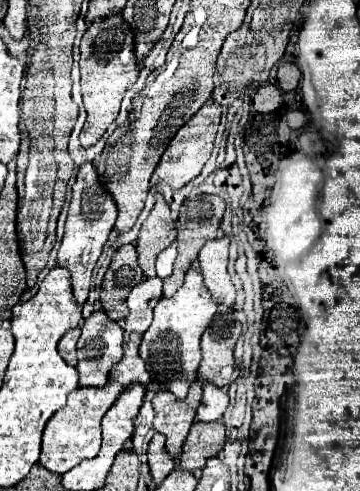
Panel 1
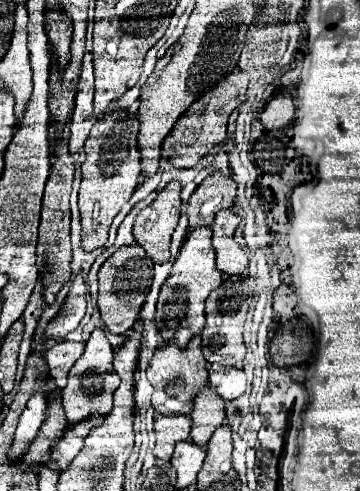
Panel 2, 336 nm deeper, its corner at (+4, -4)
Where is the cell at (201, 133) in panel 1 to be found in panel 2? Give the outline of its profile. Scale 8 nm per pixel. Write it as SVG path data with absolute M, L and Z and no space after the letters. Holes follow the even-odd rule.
M235 68L235 72L231 72L231 76L221 80L215 88L211 88L211 92L207 92L203 98L199 98L195 104L191 104L189 112L185 112L179 118L179 124L175 124L175 128L169 132L167 140L163 140L163 154L167 154L167 160L175 168L193 168L203 156L209 154L209 150L213 146L223 142L225 132L227 132L229 114L245 100L247 82L249 82L249 76L245 72L241 72L239 68Z

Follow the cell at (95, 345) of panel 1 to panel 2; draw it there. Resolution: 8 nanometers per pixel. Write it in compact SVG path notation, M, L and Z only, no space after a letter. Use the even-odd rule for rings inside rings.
M95 328L85 342L85 352L69 370L69 382L61 390L61 402L67 414L67 422L75 424L87 418L91 412L109 414L113 408L113 390L119 386L119 376L113 370L113 348L101 328Z

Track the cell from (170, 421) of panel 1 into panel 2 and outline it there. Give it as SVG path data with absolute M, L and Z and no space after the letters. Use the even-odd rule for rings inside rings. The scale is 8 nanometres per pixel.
M195 336L195 340L191 340L191 344L187 344L187 348L183 352L179 352L179 348L175 348L175 344L157 348L155 356L151 360L151 366L147 370L147 380L155 388L151 406L159 414L163 414L163 416L191 414L195 396L203 390L203 386L207 386L207 362L201 352L201 336Z

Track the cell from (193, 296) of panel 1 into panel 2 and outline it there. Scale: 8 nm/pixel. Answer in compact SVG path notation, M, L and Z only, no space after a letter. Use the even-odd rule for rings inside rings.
M201 226L185 238L173 270L161 286L155 322L163 344L175 344L183 350L193 336L201 334L205 326L205 300L221 286L221 282L221 272L215 268L215 250L211 248L211 228Z

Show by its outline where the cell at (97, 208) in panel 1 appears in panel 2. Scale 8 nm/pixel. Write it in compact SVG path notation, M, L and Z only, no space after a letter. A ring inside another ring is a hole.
M103 116L95 122L85 142L85 162L81 164L81 188L79 188L79 212L81 212L81 246L85 252L101 248L107 242L107 232L113 218L123 204L135 192L139 182L139 152L137 152L139 122L135 116Z

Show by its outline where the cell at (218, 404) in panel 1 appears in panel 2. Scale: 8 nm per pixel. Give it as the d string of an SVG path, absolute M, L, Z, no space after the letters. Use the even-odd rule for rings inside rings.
M213 364L209 368L209 386L225 402L235 400L245 392L245 374L241 368L219 368L219 364Z

